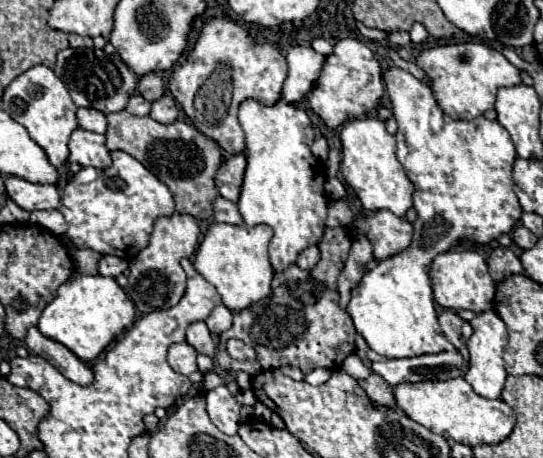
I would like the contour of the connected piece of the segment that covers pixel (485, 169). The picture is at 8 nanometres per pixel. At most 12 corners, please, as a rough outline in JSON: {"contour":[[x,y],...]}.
{"contour":[[397,66],[383,84],[415,186],[411,246],[353,288],[385,358],[455,350],[425,268],[513,230],[517,152]]}

